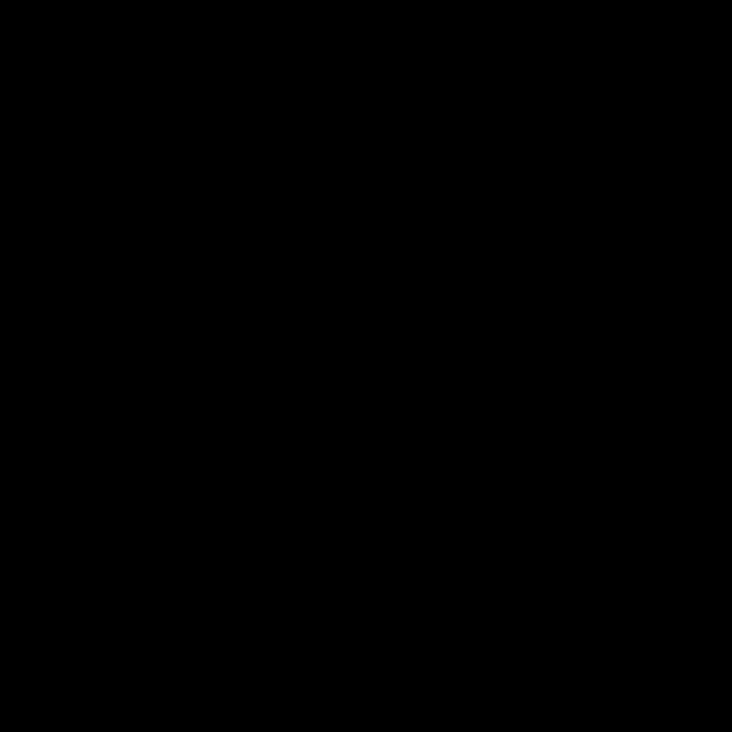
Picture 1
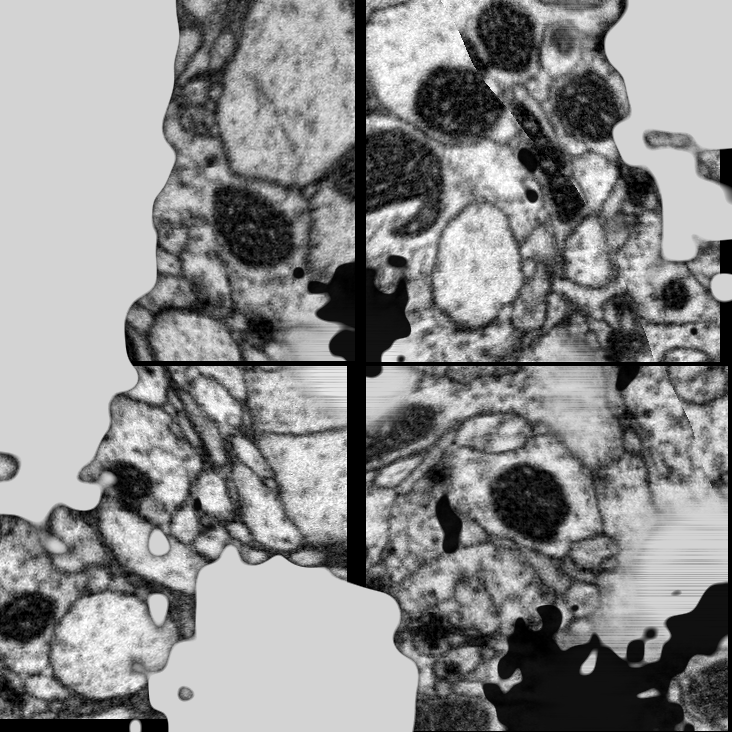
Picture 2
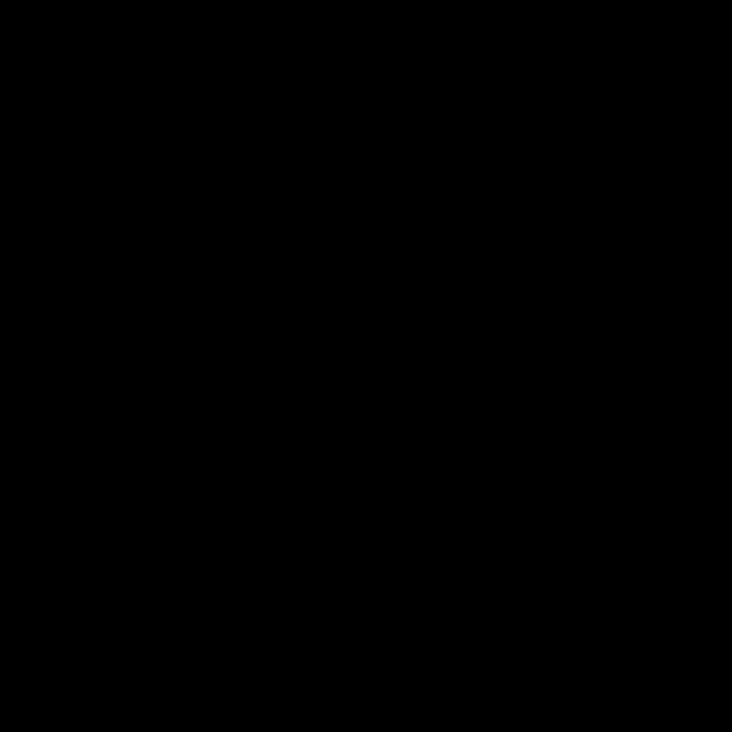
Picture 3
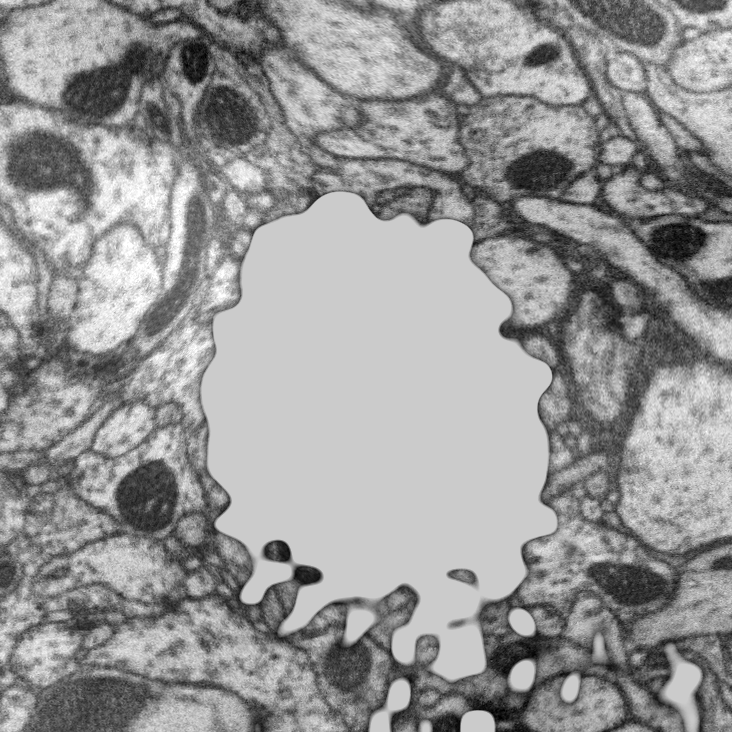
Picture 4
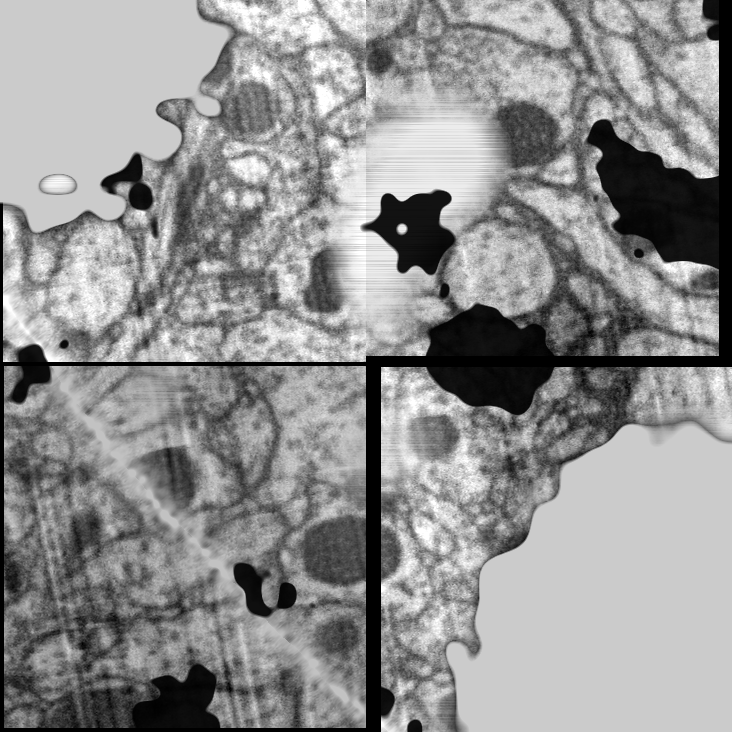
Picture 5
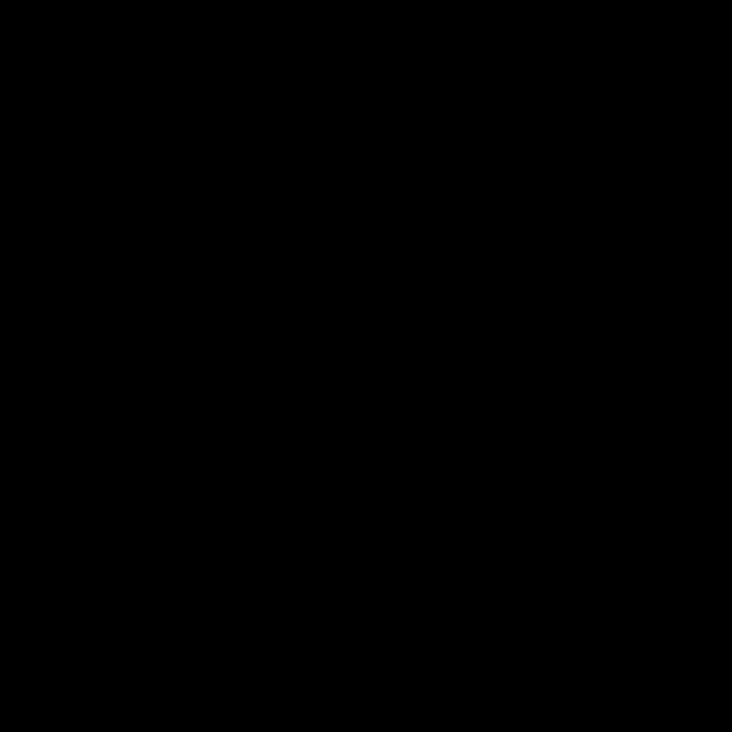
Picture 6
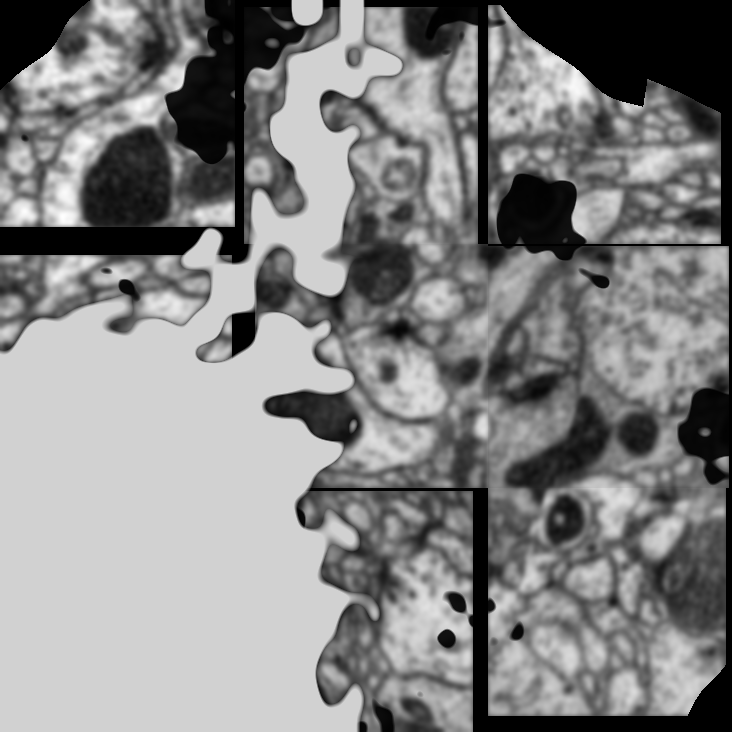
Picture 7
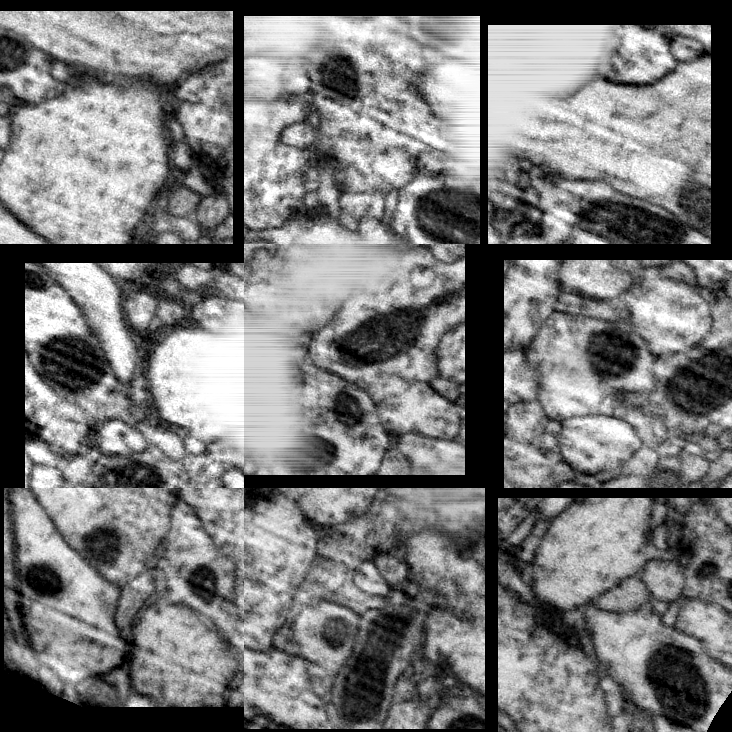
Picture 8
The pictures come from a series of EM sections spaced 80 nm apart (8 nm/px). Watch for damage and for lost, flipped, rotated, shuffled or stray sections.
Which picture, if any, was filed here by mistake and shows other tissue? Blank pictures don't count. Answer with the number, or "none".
7

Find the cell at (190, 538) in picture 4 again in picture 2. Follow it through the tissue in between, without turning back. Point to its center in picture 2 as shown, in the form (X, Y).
(587, 556)

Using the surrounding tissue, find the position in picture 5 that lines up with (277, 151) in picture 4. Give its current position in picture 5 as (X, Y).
(292, 146)

